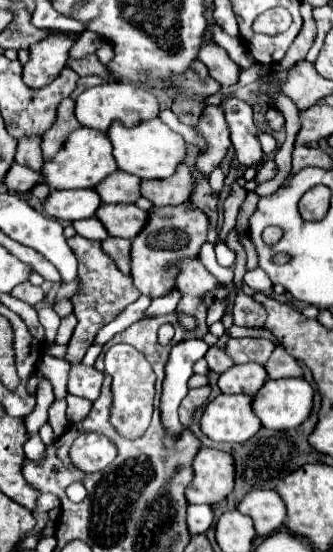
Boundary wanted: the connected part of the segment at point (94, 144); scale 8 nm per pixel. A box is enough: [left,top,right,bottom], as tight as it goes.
[42,128,118,188]

